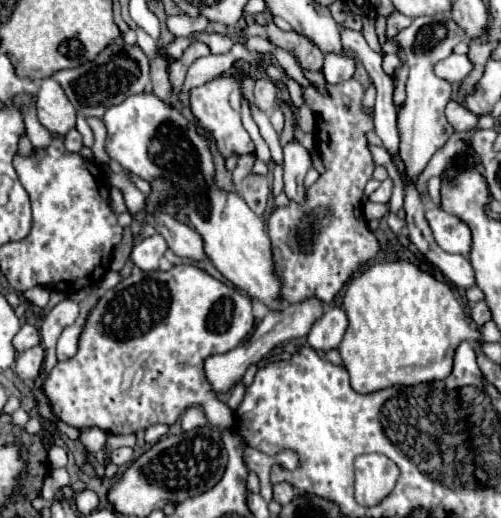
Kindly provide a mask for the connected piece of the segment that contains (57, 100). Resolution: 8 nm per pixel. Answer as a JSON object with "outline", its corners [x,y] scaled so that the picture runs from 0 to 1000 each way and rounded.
{"outline":[[[92,151],[80,162],[72,189],[76,232],[88,247],[96,247],[108,263],[128,263],[136,251],[152,243],[152,212],[132,189],[120,162],[104,151]]]}

